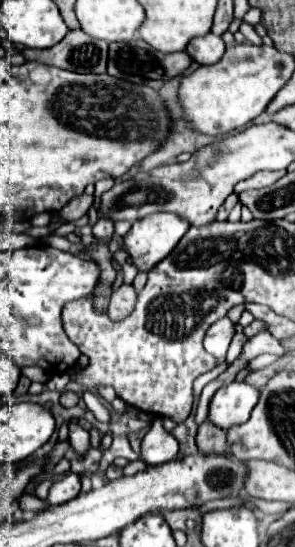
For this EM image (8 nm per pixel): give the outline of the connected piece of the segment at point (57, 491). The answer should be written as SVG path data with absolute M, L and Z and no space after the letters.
M66 473L64 477L52 483L50 493L48 493L48 503L60 505L60 503L66 503L68 499L74 499L78 493L80 493L80 475Z

